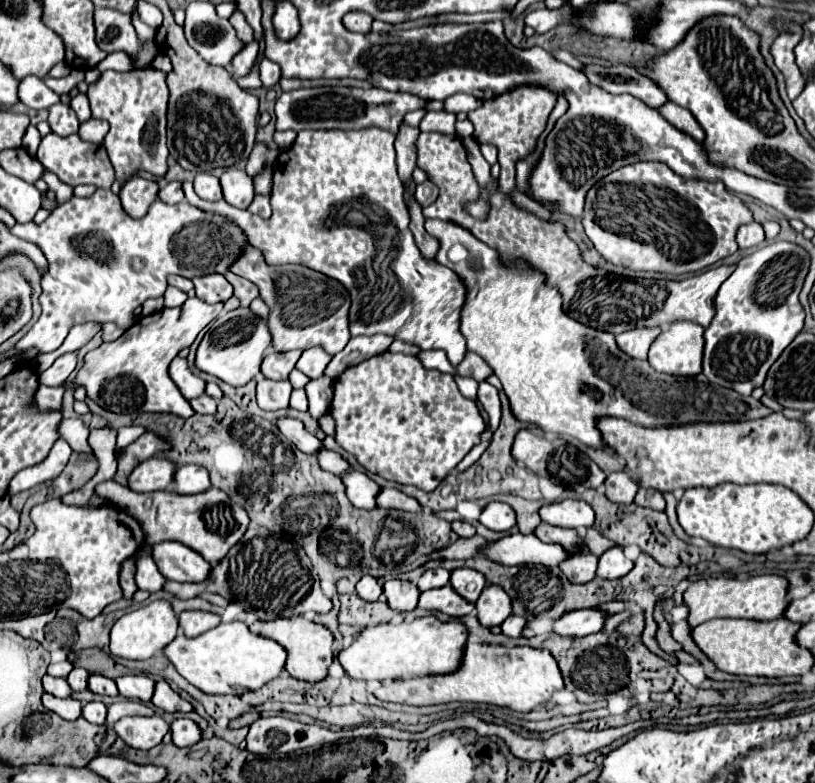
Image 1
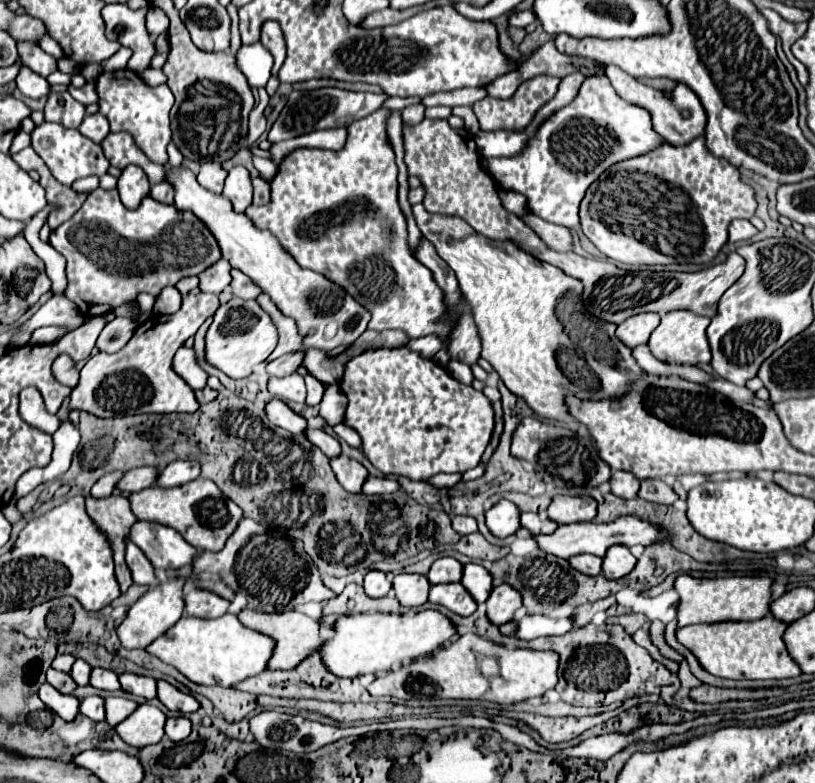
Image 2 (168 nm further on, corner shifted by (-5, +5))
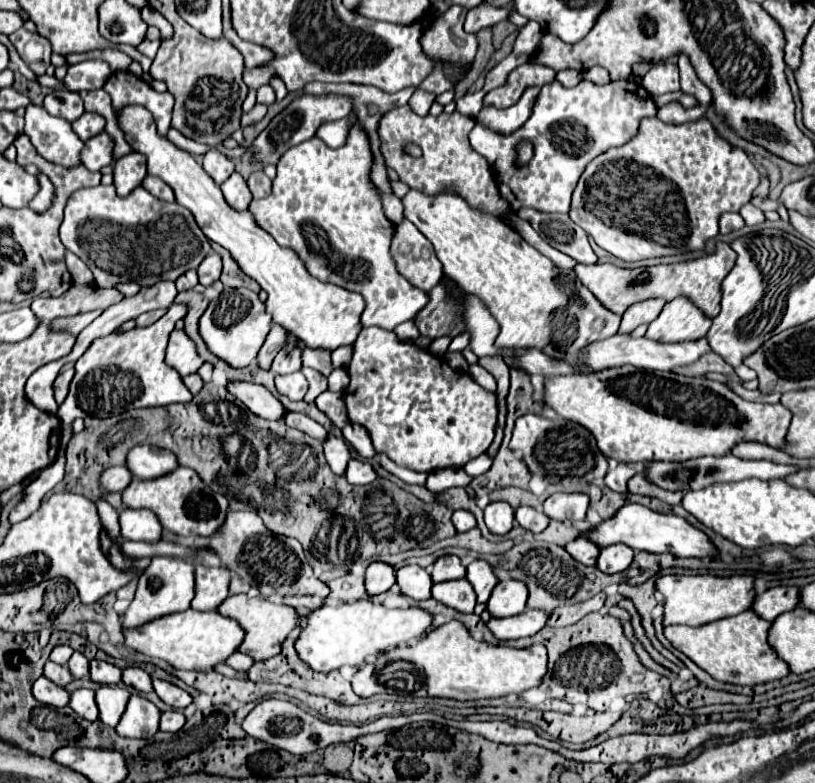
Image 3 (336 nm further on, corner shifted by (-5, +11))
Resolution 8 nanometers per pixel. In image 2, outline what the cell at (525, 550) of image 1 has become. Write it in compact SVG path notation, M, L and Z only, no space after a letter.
M620 517L612 523L570 523L570 525L560 525L554 533L550 535L534 535L534 541L538 545L540 551L544 553L550 553L554 557L560 557L560 559L570 559L574 555L584 555L584 553L590 553L590 555L598 555L598 557L604 557L604 553L612 547L612 545L628 545L628 547L634 547L634 545L650 545L654 541L662 541L664 535L660 533L658 527L646 523L646 521L640 521L638 517Z

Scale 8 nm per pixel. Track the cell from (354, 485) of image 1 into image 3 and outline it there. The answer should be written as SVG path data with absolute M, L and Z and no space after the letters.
M332 433L324 439L324 457L330 465L330 469L336 473L336 475L344 475L346 471L346 463L350 461L350 451L348 451L348 445L344 443L344 439L338 439L334 437Z

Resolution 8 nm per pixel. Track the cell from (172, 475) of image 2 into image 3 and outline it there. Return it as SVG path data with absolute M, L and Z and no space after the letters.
M138 445L132 447L126 455L126 467L136 479L156 479L176 467L174 455L170 451L162 451L154 445Z

